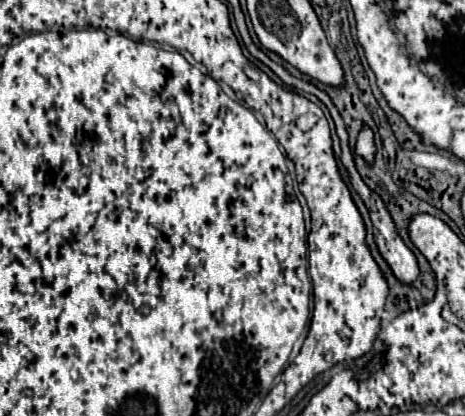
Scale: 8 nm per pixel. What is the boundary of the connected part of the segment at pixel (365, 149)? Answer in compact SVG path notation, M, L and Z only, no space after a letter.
M363 124L361 126L361 130L359 130L359 134L357 134L357 144L355 144L355 154L359 156L359 158L363 158L367 164L373 164L373 160L375 160L375 140L373 140L373 130L367 126L367 124Z

